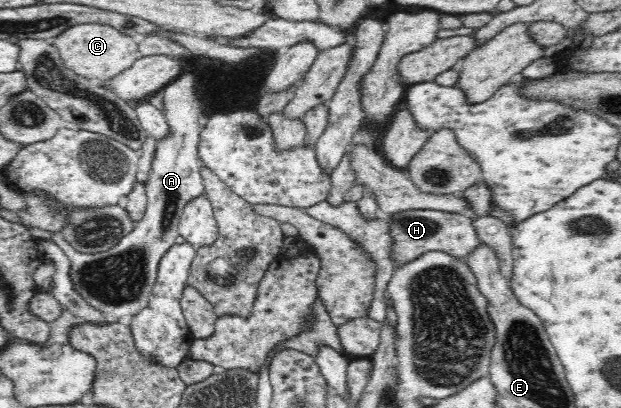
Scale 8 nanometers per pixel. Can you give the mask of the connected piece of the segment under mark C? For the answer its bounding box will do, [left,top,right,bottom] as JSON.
[54,24,140,83]

